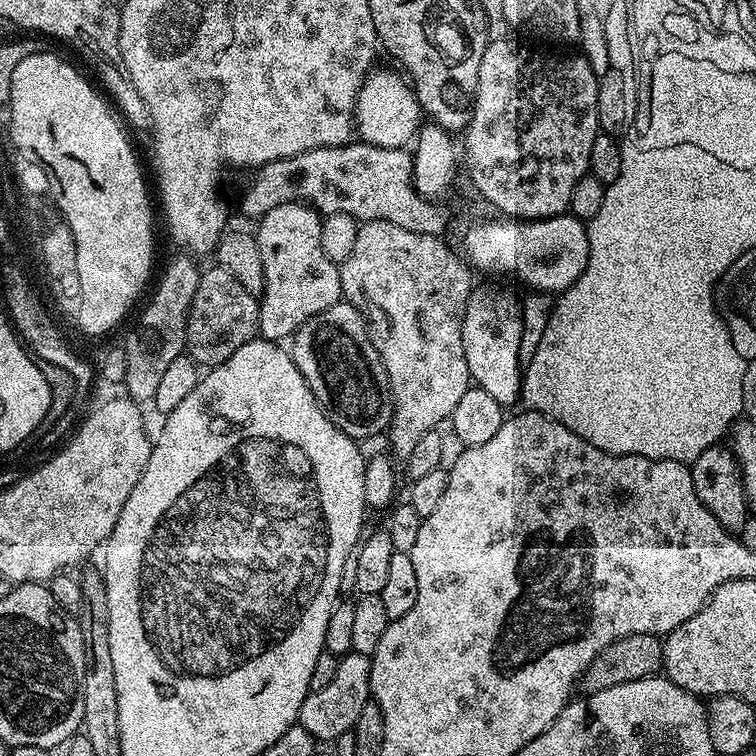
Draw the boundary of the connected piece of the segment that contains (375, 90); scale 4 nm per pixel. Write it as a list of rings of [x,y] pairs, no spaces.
[[[380,66],[373,67],[358,90],[354,132],[363,143],[383,148],[403,148],[413,143],[422,127],[420,104],[416,101],[412,85],[399,71],[396,72]]]

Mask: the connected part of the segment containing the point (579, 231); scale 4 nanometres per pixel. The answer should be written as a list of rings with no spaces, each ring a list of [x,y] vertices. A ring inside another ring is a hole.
[[[565,214],[545,220],[495,218],[481,219],[477,223],[470,225],[464,236],[463,252],[467,263],[477,273],[505,272],[508,276],[517,276],[537,293],[559,294],[586,270],[588,229],[585,221],[577,216]]]

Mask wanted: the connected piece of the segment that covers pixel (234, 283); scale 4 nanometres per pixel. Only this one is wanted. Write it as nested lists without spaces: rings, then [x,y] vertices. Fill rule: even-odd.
[[[219,266],[205,267],[200,274],[198,290],[194,290],[188,311],[187,355],[201,366],[226,362],[238,346],[257,339],[260,331],[260,302],[238,283],[238,278]]]

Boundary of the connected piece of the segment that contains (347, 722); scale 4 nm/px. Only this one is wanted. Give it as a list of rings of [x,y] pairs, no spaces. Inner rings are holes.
[[[349,652],[338,659],[338,670],[334,679],[322,690],[309,692],[302,702],[300,719],[298,721],[305,730],[318,742],[335,742],[338,734],[346,734],[358,722],[358,714],[370,702],[372,687],[370,686],[370,666],[372,658],[357,652]]]

